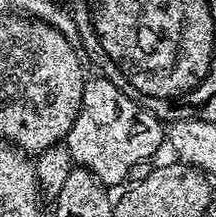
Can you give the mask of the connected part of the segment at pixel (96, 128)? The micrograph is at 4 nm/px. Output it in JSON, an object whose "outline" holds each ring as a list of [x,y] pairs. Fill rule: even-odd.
{"outline":[[[102,75],[84,80],[81,107],[77,119],[67,132],[65,144],[72,162],[80,169],[88,169],[102,185],[122,186],[130,178],[131,169],[142,161],[151,161],[154,153],[165,145],[165,125],[129,95],[113,87]]]}

